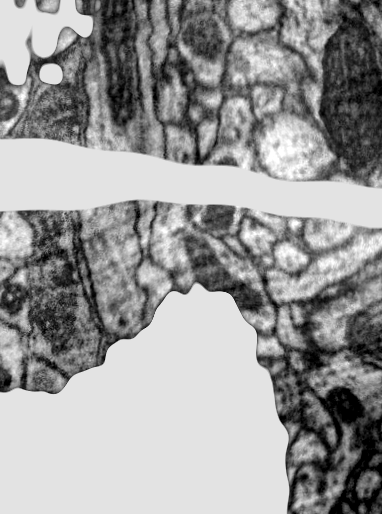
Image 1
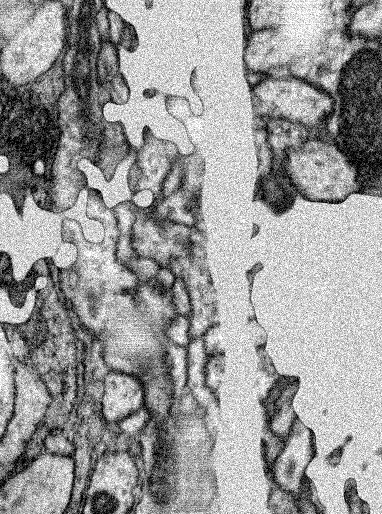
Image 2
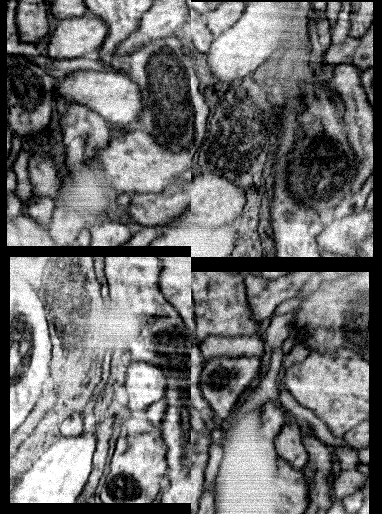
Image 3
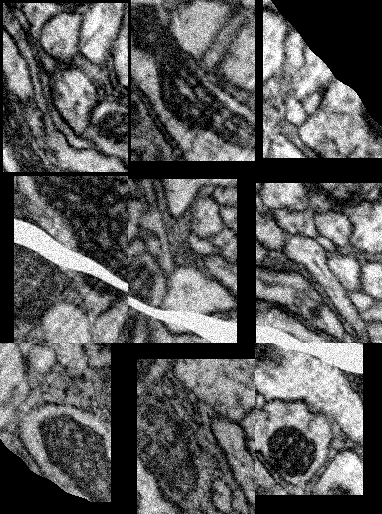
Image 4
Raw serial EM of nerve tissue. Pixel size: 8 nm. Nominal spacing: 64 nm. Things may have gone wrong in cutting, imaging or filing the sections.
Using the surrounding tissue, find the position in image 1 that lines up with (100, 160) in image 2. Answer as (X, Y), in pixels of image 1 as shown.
(134, 133)

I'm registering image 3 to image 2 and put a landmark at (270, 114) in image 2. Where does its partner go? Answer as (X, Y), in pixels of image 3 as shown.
(67, 103)

